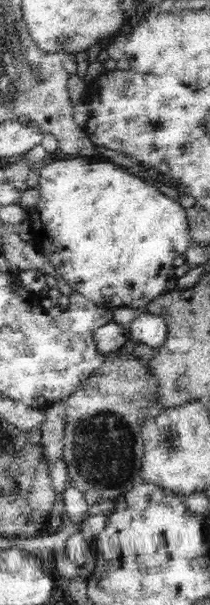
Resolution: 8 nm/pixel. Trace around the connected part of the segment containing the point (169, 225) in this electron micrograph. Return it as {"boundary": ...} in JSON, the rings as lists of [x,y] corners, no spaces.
{"boundary":[[[53,157],[47,159],[39,167],[39,178],[37,181],[37,189],[39,189],[39,198],[37,198],[37,204],[34,208],[29,208],[26,211],[29,217],[29,232],[31,232],[31,238],[28,241],[45,256],[45,259],[49,260],[51,265],[55,267],[58,276],[61,276],[70,284],[73,290],[84,294],[87,298],[94,300],[97,304],[109,309],[121,309],[127,307],[129,309],[143,309],[153,300],[159,298],[167,291],[167,281],[173,276],[173,260],[179,256],[179,254],[185,254],[189,246],[189,226],[187,223],[187,217],[185,217],[185,209],[169,199],[167,195],[159,193],[157,189],[149,186],[147,183],[143,183],[141,179],[131,176],[127,171],[123,172],[121,167],[111,163],[111,161],[97,161],[87,160],[85,158],[68,158],[68,159],[54,159]]]}

